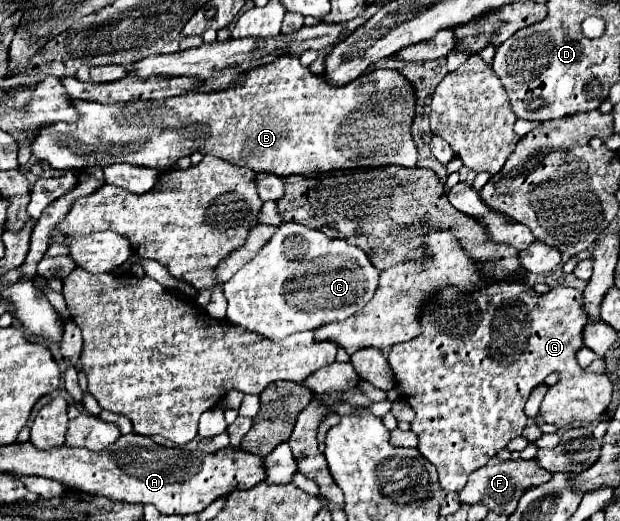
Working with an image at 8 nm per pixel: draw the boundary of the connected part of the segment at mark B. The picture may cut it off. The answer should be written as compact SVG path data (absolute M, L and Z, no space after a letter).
M283 55L279 59L275 59L269 65L255 68L247 73L243 73L245 82L241 82L229 87L229 93L209 93L209 97L201 97L199 93L191 93L189 95L179 95L179 97L169 97L169 99L157 99L157 101L131 101L131 103L121 103L121 105L99 105L99 103L89 103L89 101L79 101L73 99L73 109L77 111L79 119L73 123L65 123L65 121L57 121L57 123L49 123L37 129L37 133L29 139L29 147L31 147L31 155L39 161L39 163L47 163L53 169L83 169L83 167L105 167L105 165L113 165L113 163L131 163L131 165L147 165L147 167L155 167L155 169L167 169L173 167L177 163L179 157L183 155L191 155L195 151L203 153L203 155L217 155L233 165L241 165L241 167L249 167L253 171L267 171L267 173L275 173L279 177L287 177L293 173L301 173L301 175L313 175L313 173L321 173L321 171L333 171L333 169L355 169L355 167L381 167L381 165L401 165L401 167L415 167L417 163L417 145L411 137L411 125L413 125L413 115L415 115L415 105L417 105L417 97L413 91L413 85L409 83L409 79L405 79L403 73L397 73L397 69L373 69L369 73L363 73L357 81L343 85L343 87L333 87L333 85L325 85L319 75L313 75L307 67L303 67L299 63L299 58L295 55Z

